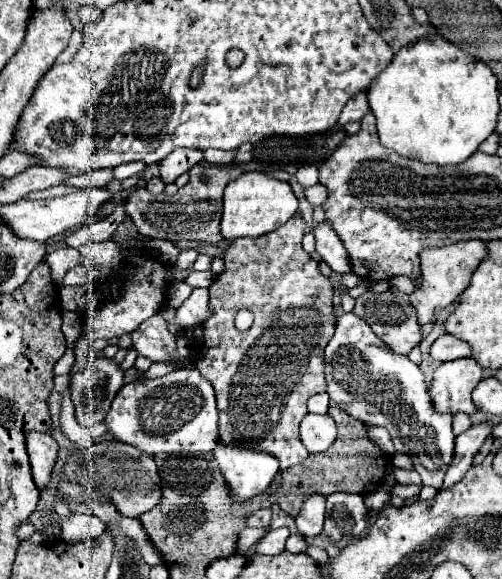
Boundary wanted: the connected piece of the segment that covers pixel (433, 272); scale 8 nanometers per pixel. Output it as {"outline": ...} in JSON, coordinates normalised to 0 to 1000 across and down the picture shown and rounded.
{"outline":[[[934,415],[934,418],[906,418],[894,425],[871,425],[871,428],[847,428],[839,435],[839,480],[823,480],[827,504],[815,511],[819,525],[835,539],[835,560],[855,560],[863,553],[863,542],[871,532],[886,532],[902,525],[914,508],[934,494],[942,466],[954,459],[958,446],[966,442],[966,425],[958,415]]]}

